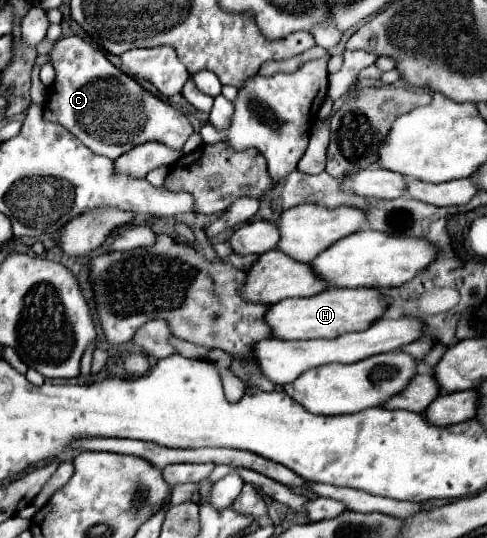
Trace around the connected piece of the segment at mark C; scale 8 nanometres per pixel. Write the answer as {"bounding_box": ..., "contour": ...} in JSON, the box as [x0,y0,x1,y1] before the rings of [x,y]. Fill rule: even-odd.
{"bounding_box":[44,37,194,159],"contour":[[[64,37],[50,53],[56,79],[48,87],[44,119],[60,123],[76,135],[92,153],[118,159],[136,145],[158,141],[170,149],[182,149],[194,133],[188,117],[170,103],[146,91],[132,77],[114,67],[100,48],[80,37]]]}

